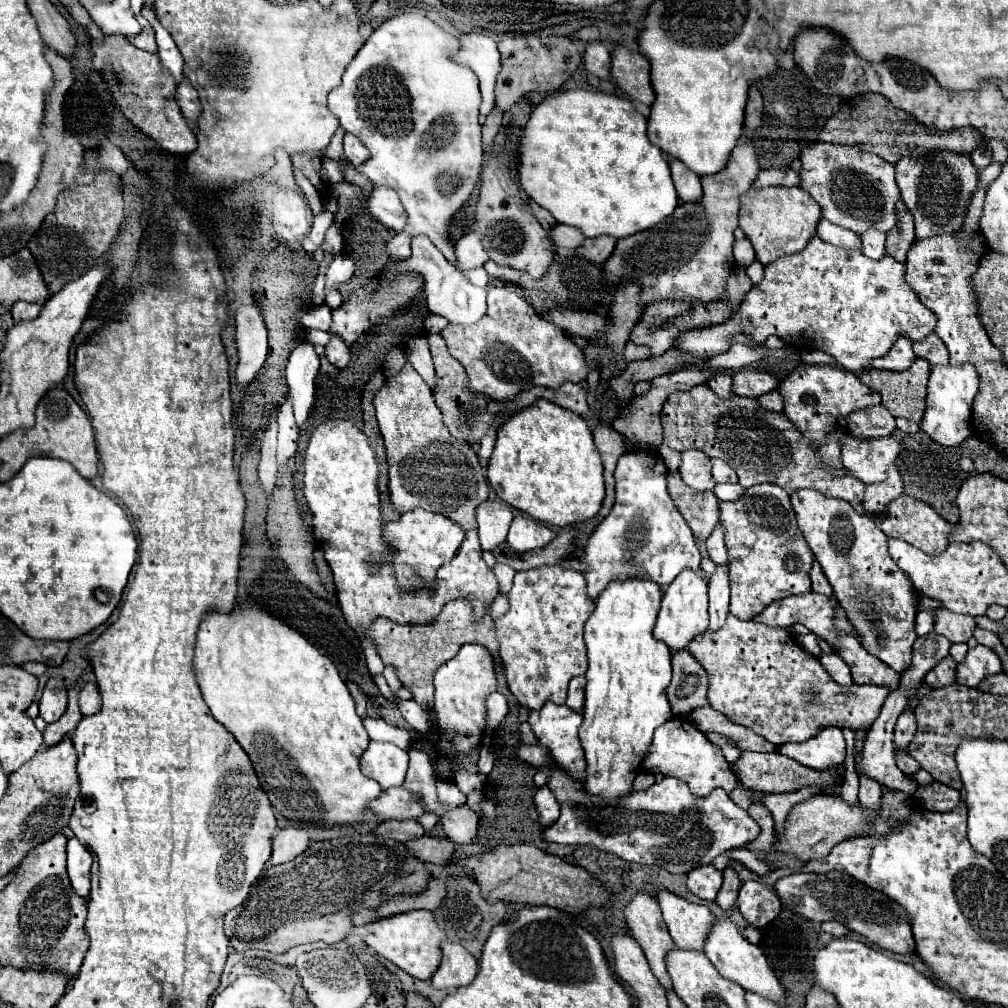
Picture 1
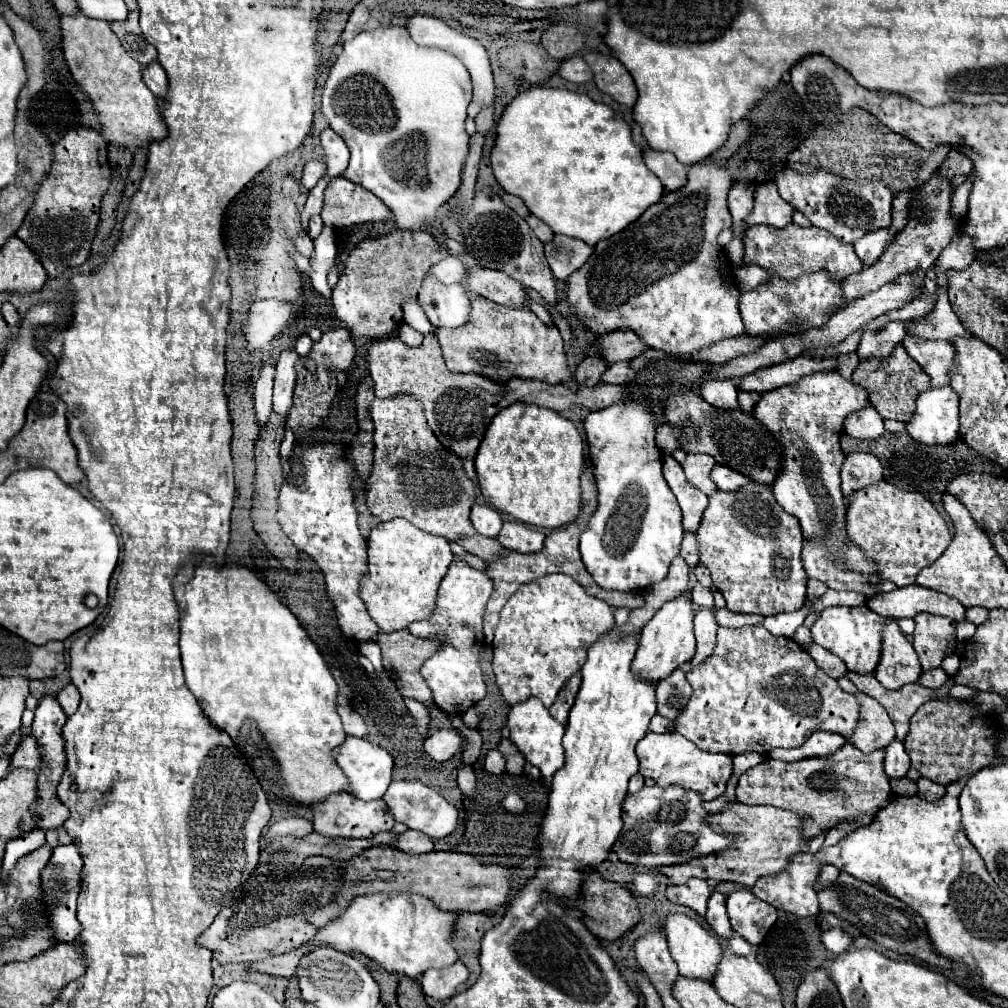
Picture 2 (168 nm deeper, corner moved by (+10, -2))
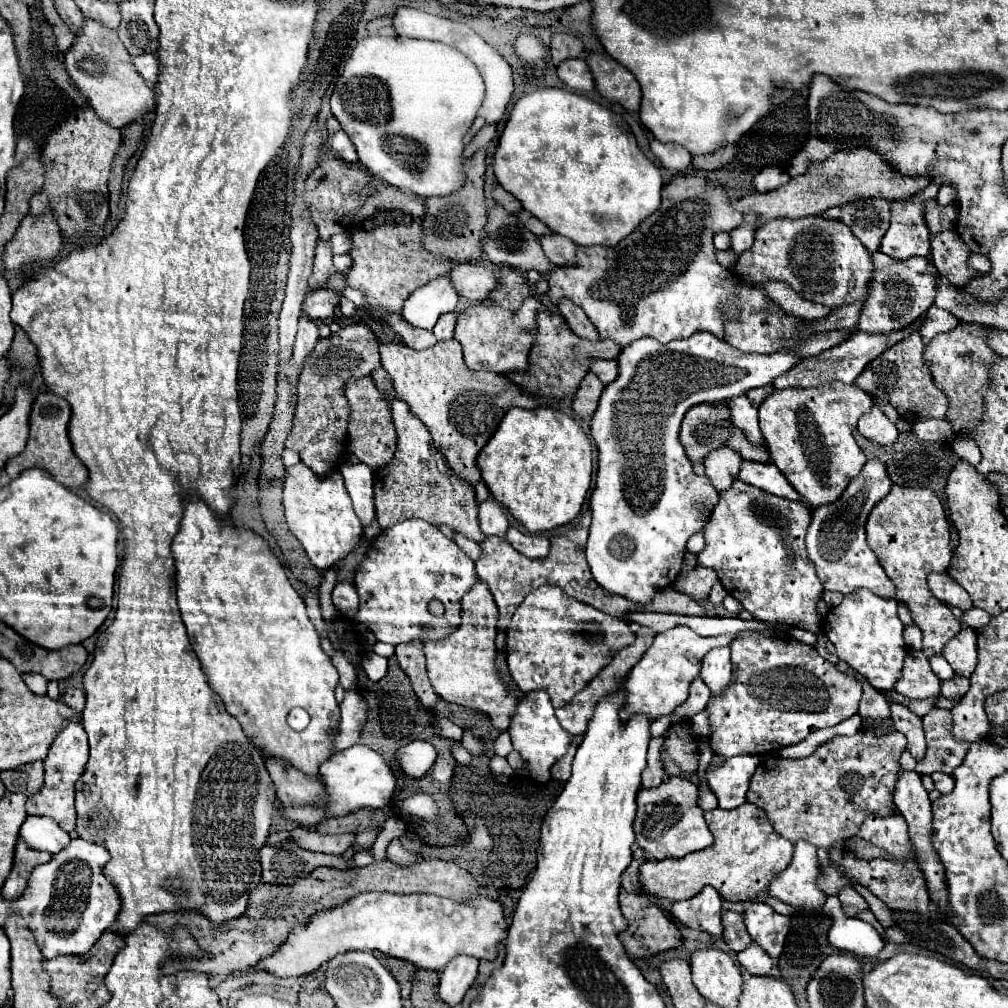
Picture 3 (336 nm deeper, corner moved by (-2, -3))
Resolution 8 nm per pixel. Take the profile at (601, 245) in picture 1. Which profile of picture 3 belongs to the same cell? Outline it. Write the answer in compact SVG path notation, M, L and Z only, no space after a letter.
M550 233L544 237L538 237L544 255L554 263L554 265L572 265L574 257L576 257L576 243L572 243L570 239Z

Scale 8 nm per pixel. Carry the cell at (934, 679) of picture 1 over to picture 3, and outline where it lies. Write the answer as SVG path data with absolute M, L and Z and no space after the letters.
M954 675L948 681L942 681L942 697L946 699L962 699L968 689L970 689L970 681L958 675Z

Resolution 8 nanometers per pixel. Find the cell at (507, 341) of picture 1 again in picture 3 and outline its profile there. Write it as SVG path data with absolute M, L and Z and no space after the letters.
M528 297L518 311L506 311L490 303L474 303L466 311L462 311L456 319L454 339L462 345L468 369L484 369L494 373L528 369L528 353L534 343L534 335L530 333L530 329L536 329L536 311L540 307L542 305L536 297Z

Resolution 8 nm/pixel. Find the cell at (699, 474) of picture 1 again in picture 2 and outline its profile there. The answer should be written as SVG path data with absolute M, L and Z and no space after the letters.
M688 454L686 460L682 462L682 470L686 474L686 480L696 486L698 490L702 490L706 496L712 496L712 492L716 492L716 486L710 480L710 470L714 468L716 460L712 456L706 454Z

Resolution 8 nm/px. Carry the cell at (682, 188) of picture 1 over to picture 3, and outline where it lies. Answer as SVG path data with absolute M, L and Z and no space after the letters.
M652 139L650 149L660 159L660 163L664 165L664 169L668 173L676 175L676 173L688 173L690 171L692 155L684 147L676 145L676 143L662 143L662 141Z

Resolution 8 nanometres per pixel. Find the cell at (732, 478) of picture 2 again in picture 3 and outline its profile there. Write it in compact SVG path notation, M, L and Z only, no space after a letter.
M744 461L742 469L738 473L738 479L746 481L762 491L774 493L778 497L786 497L790 501L802 501L800 493L796 493L796 489L792 489L792 485L788 485L788 479L772 463L764 465L764 463Z

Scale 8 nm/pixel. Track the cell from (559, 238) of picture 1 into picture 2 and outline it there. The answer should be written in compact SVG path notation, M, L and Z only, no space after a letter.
M530 216L526 222L530 224L530 228L534 230L534 234L536 234L536 236L538 236L542 242L548 242L548 240L552 240L554 232L552 232L552 230L548 230L548 228L546 228L546 224L544 224L540 218L536 218L536 216Z

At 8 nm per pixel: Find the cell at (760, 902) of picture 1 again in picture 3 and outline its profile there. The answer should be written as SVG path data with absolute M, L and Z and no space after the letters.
M752 901L744 913L748 933L756 945L760 945L770 957L778 959L790 929L790 919L778 915L770 905Z

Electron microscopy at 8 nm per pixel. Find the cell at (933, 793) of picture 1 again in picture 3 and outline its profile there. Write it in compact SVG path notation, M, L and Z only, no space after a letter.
M932 773L930 775L932 781L934 781L934 787L940 791L940 793L950 793L954 789L954 779L946 773Z

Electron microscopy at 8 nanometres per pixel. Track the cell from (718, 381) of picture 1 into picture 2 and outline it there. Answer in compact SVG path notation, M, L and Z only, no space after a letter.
M706 380L700 386L700 396L716 408L726 408L726 410L738 408L738 402L736 402L738 388L734 386L732 380Z

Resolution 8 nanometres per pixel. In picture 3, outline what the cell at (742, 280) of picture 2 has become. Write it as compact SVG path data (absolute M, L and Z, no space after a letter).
M768 281L764 283L764 289L786 313L794 317L800 317L806 321L820 321L820 317L828 317L828 313L832 313L830 307L802 299L794 289L790 289L790 285L782 281Z

